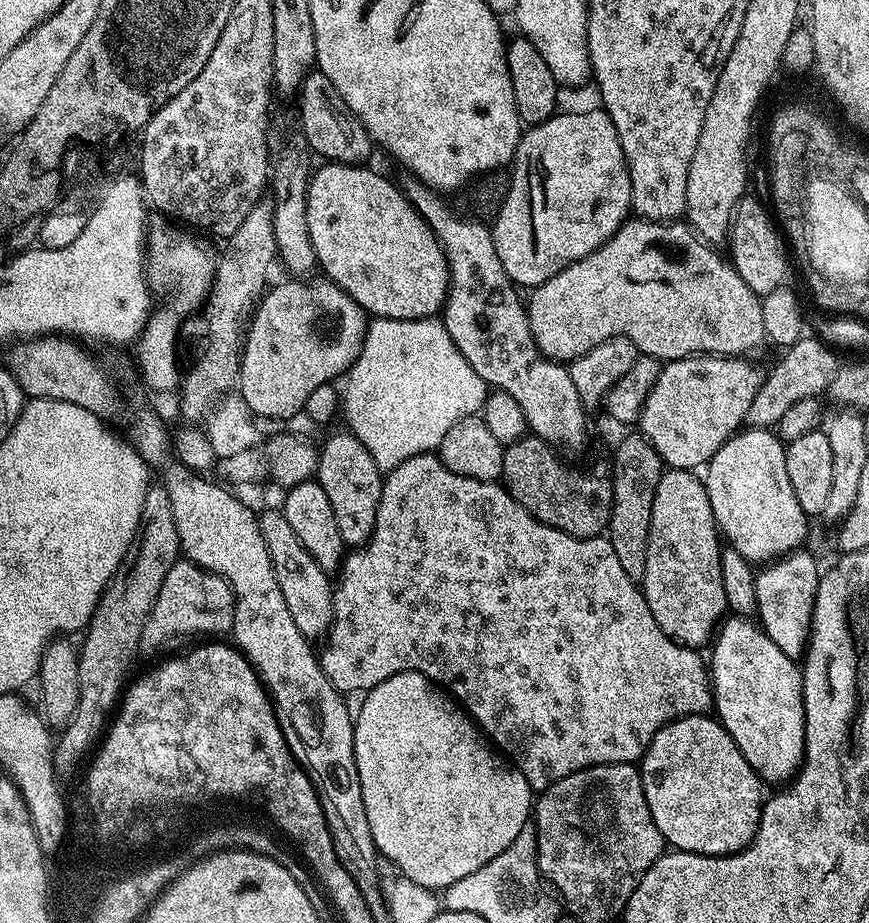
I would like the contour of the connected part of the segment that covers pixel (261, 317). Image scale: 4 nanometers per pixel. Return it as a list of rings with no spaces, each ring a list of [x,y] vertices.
[[[288,278],[285,279],[285,284],[280,284],[277,288],[269,287],[250,317],[250,323],[247,325],[244,338],[244,351],[240,357],[238,395],[245,400],[246,406],[249,407],[253,417],[261,418],[260,416],[265,416],[268,420],[285,422],[290,419],[292,415],[303,412],[306,398],[310,398],[310,394],[314,390],[318,390],[318,386],[335,381],[337,379],[335,376],[343,377],[348,369],[351,368],[352,363],[358,358],[360,347],[364,344],[364,333],[367,332],[370,323],[369,317],[366,315],[364,308],[358,306],[358,302],[354,302],[354,298],[350,298],[333,280],[327,278],[316,279],[317,278]]]

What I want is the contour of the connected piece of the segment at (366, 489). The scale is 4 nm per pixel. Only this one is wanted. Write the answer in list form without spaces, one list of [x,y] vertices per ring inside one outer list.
[[[347,430],[336,432],[324,445],[319,445],[316,462],[315,479],[320,481],[322,490],[326,490],[326,498],[330,498],[330,507],[334,510],[334,522],[338,522],[338,534],[342,534],[345,545],[363,546],[372,537],[378,518],[378,502],[384,485],[382,473],[374,458],[370,458],[370,450],[358,442],[358,438]]]

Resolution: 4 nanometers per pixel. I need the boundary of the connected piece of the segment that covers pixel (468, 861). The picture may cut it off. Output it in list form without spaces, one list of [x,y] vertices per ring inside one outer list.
[[[421,672],[394,674],[371,688],[361,700],[364,701],[360,704],[360,712],[358,708],[354,716],[354,758],[358,766],[358,782],[362,786],[362,806],[366,806],[366,822],[370,822],[370,834],[374,838],[377,853],[383,859],[385,856],[401,877],[412,879],[418,886],[431,890],[446,889],[460,878],[474,874],[474,870],[482,870],[490,858],[498,858],[498,854],[502,854],[502,850],[506,850],[506,846],[518,838],[534,812],[534,793],[523,774],[485,739],[463,707]]]

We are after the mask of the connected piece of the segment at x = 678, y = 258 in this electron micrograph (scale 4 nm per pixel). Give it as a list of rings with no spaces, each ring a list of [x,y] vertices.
[[[629,218],[624,221],[624,225],[614,233],[598,250],[586,254],[578,262],[566,266],[554,278],[542,282],[537,288],[531,289],[527,297],[526,307],[528,310],[528,321],[530,322],[530,334],[534,334],[534,342],[543,356],[557,362],[571,362],[594,350],[602,342],[606,342],[615,336],[630,338],[634,346],[645,356],[652,356],[658,361],[667,362],[670,360],[684,360],[688,356],[697,354],[715,354],[717,356],[734,356],[737,358],[747,357],[747,352],[752,352],[760,343],[765,343],[766,337],[762,326],[762,306],[761,297],[756,295],[746,282],[736,273],[736,269],[723,255],[719,256],[715,252],[711,243],[705,242],[696,235],[695,231],[684,222],[661,222],[659,220],[642,220],[639,218]]]

